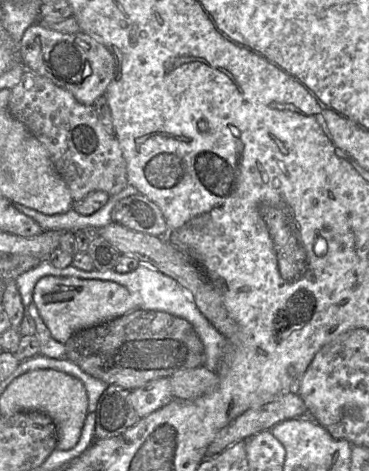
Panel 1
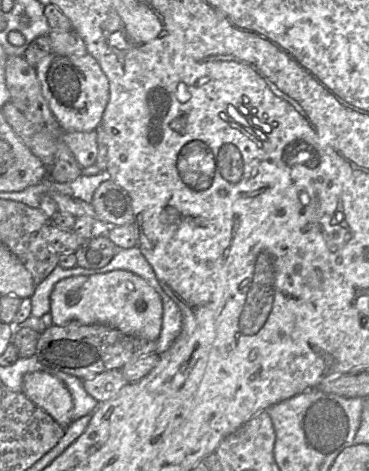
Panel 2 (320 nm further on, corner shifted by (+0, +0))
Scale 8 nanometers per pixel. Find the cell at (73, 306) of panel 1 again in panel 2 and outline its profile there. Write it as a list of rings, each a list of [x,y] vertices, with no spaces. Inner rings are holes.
[[[126,270],[73,276],[57,282],[50,295],[50,312],[56,326],[70,322],[105,324],[120,332],[156,341],[162,328],[163,304],[155,289],[142,277]]]

